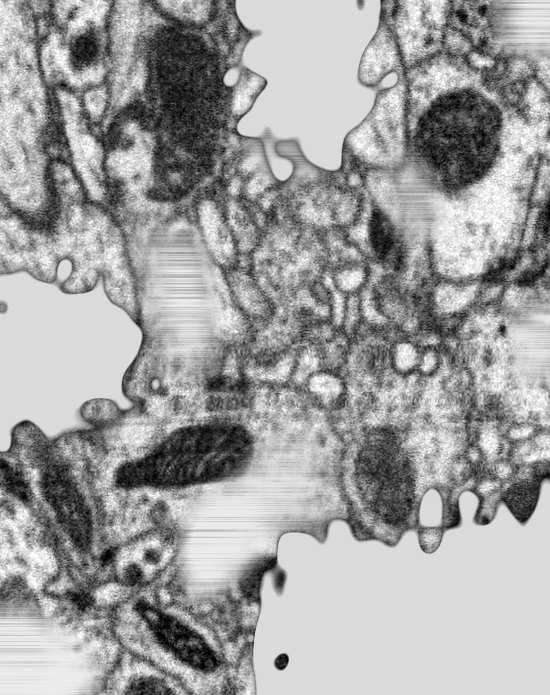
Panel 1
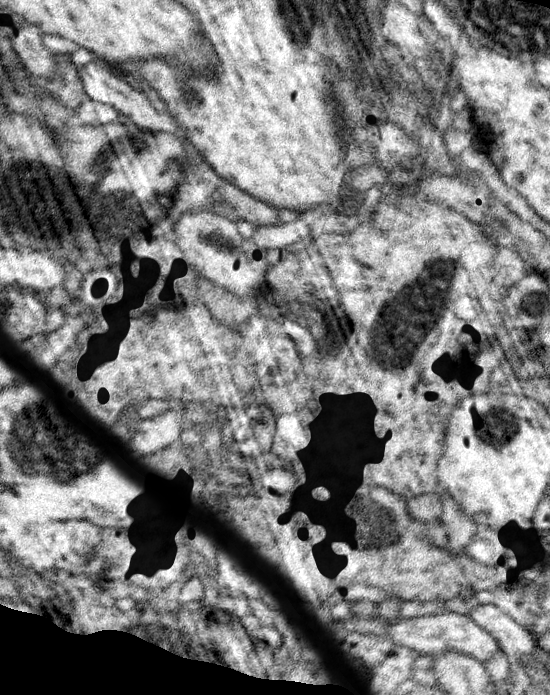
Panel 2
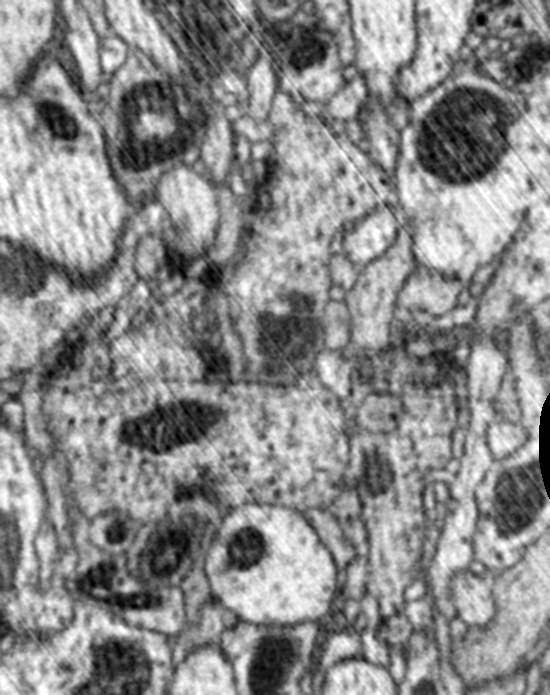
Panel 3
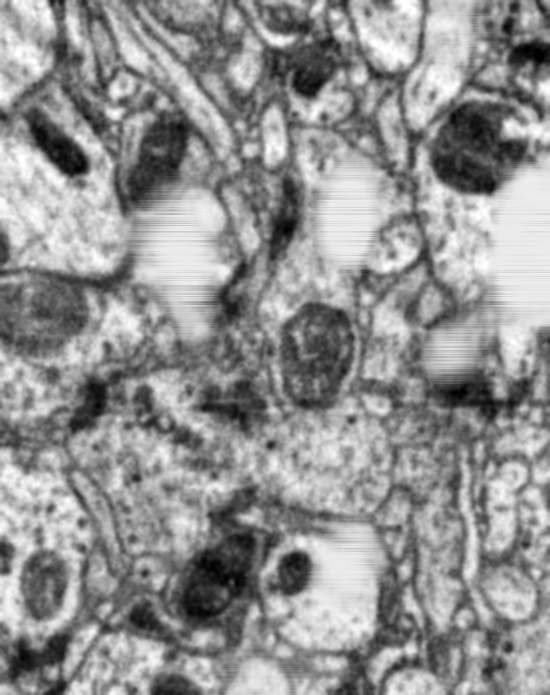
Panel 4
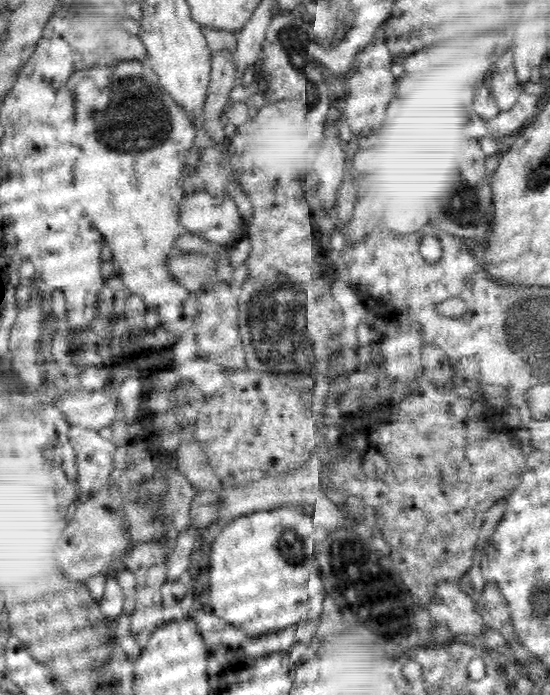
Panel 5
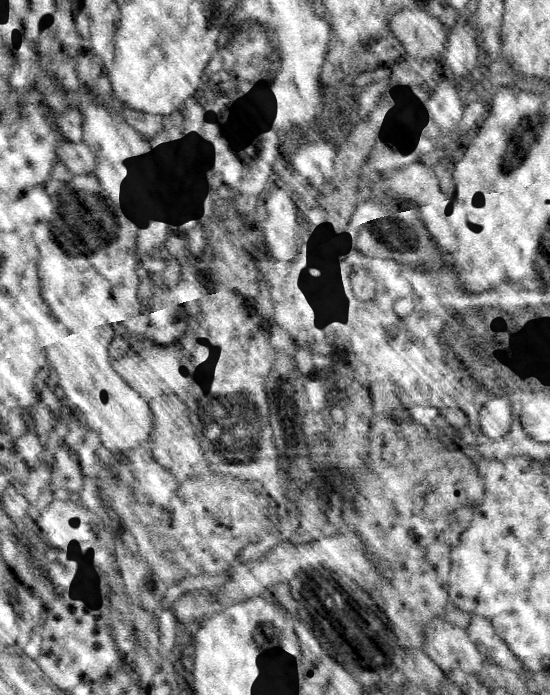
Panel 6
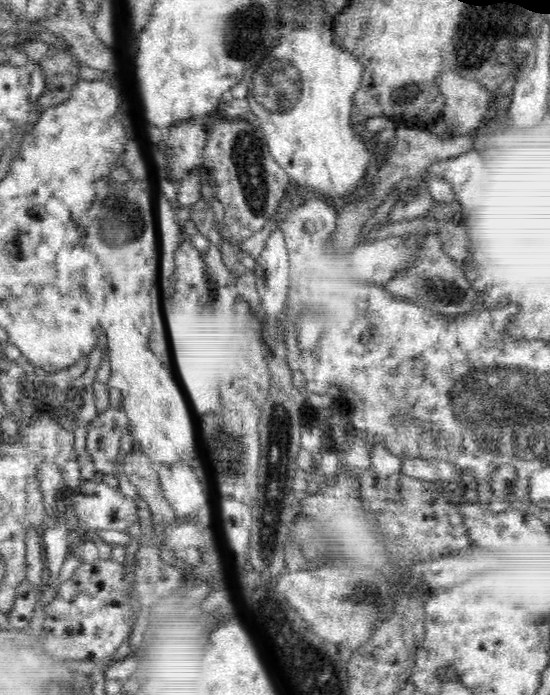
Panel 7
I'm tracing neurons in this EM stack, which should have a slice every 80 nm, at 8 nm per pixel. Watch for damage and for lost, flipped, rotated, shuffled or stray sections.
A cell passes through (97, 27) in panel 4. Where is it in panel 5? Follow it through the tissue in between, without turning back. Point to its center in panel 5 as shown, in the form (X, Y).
(504, 88)

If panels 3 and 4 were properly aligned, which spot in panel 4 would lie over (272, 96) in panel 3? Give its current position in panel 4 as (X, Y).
(286, 115)

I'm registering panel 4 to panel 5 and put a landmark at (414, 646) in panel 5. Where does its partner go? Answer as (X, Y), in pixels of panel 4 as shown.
(169, 633)

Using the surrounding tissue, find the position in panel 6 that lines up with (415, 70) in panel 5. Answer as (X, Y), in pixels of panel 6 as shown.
(353, 93)

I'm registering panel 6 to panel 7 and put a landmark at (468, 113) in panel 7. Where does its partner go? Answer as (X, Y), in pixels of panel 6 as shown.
(433, 56)

